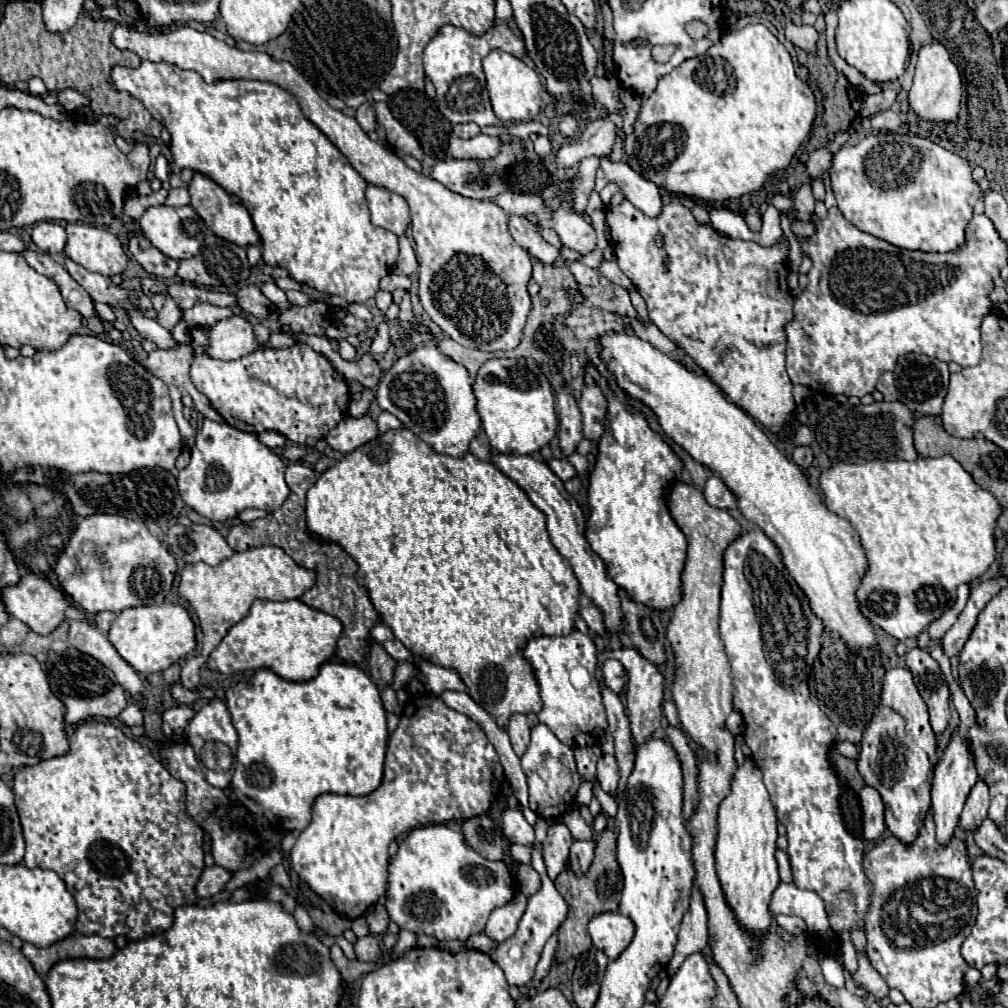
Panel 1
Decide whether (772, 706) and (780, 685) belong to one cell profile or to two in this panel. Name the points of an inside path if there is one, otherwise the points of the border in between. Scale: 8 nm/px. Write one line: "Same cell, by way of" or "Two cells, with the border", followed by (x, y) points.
Same cell, by way of (778, 696)

